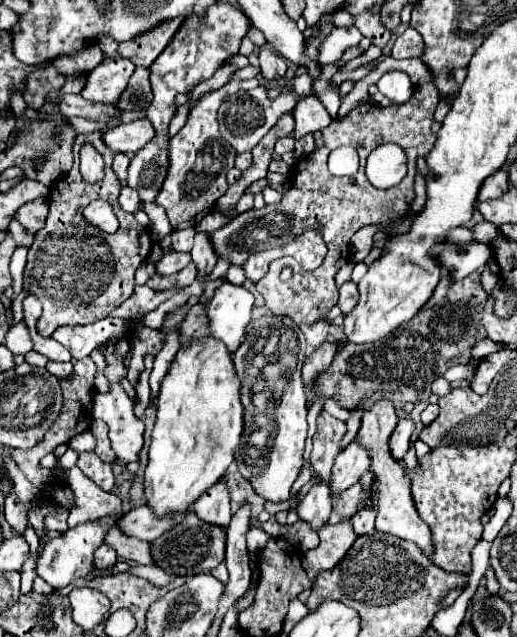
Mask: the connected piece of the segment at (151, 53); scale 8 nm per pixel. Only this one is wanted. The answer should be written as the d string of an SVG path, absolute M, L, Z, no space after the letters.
M184 17L166 19L160 25L140 33L138 37L120 43L118 55L130 59L134 65L150 67L154 63L154 59L162 53L162 49L168 45L168 41L172 39L172 35L176 33L176 29L180 27L182 21L184 21Z

